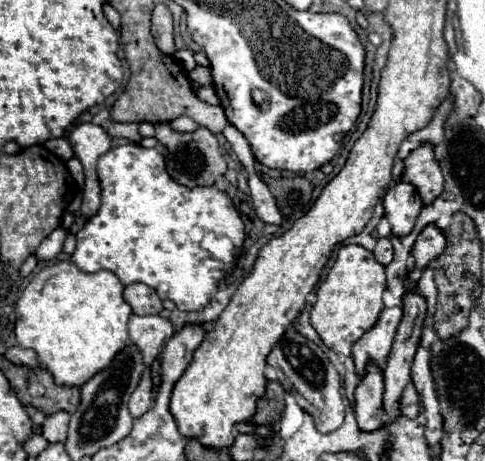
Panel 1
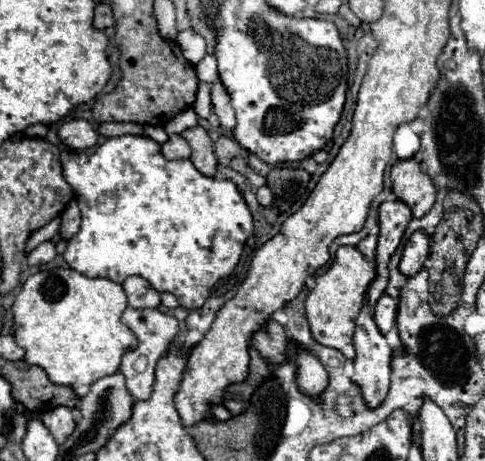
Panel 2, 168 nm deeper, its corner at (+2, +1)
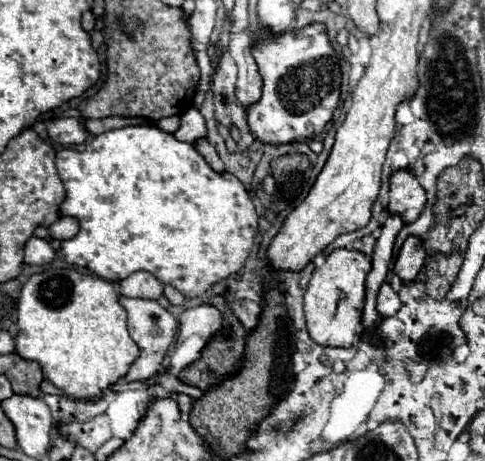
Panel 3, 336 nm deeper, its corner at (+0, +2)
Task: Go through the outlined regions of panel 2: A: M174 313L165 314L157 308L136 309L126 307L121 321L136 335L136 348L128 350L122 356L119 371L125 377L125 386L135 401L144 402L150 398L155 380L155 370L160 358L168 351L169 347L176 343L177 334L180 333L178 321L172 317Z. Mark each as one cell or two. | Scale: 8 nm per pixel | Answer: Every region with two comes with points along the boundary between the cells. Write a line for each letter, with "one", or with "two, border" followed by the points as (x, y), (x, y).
A: one

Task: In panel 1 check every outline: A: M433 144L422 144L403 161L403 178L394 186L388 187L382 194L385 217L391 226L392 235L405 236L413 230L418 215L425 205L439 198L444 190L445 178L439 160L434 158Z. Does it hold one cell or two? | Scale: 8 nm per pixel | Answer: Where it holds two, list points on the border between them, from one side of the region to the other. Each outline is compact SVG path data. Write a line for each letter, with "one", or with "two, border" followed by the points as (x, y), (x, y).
A: two, border (402, 178), (407, 179), (415, 187), (425, 204)

